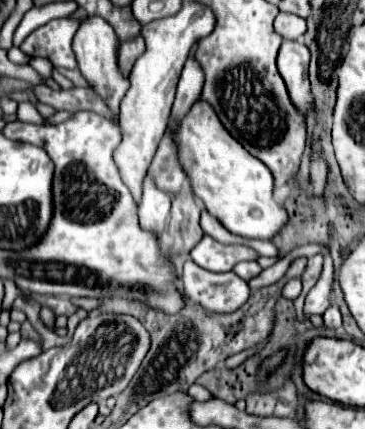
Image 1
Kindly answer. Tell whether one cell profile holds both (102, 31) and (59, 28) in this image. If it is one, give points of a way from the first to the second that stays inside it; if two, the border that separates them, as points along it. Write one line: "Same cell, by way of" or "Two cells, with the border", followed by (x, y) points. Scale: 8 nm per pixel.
Two cells, with the border (77, 68), (77, 62), (72, 48), (72, 42), (75, 33), (77, 32), (77, 29), (79, 29), (82, 23), (82, 20)

